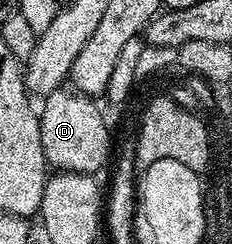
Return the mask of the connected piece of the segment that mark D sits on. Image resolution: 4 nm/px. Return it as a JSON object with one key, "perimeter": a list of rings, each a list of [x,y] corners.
{"perimeter":[[[61,89],[50,93],[44,100],[44,111],[39,112],[40,136],[45,160],[56,166],[60,173],[92,175],[108,159],[112,139],[101,108],[93,98],[75,89]]]}

